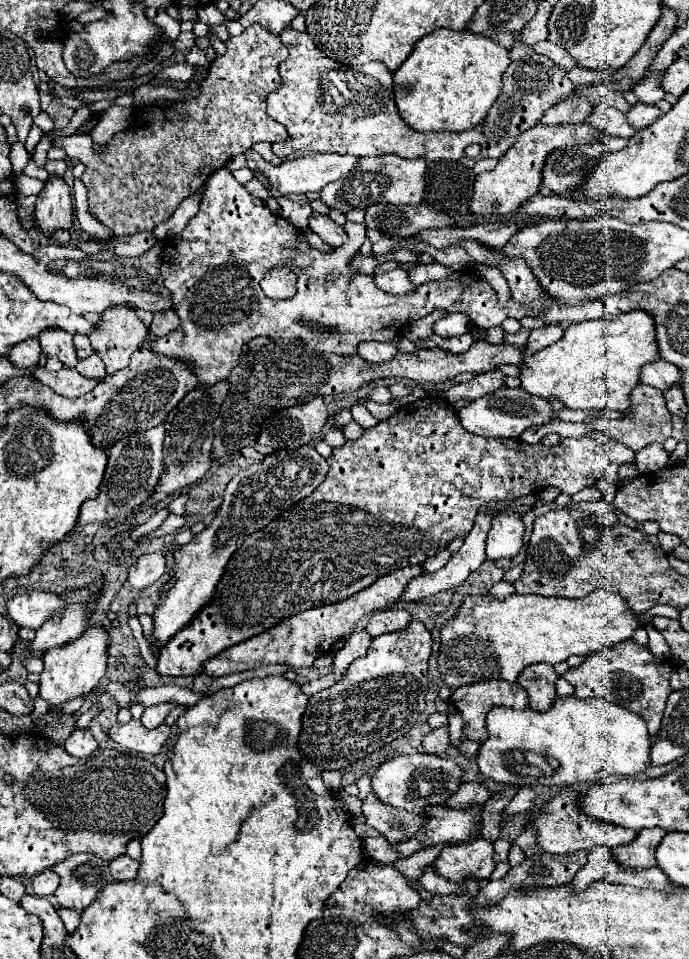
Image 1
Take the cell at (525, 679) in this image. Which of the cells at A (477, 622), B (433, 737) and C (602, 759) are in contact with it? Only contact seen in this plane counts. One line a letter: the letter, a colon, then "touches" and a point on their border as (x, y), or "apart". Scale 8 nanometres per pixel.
A: touches (530, 665)
B: apart
C: touches (542, 710)

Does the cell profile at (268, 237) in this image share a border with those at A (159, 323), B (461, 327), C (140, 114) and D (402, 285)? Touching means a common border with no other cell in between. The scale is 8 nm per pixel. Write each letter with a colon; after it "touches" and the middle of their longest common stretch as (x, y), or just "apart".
A: touches (177, 326)
B: touches (465, 313)
C: touches (213, 174)
D: touches (388, 292)

